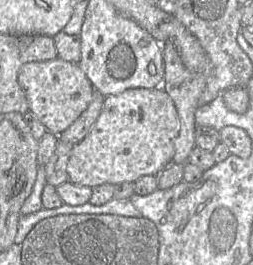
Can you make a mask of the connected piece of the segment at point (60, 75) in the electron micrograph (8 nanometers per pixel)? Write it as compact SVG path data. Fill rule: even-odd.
M58 57L46 61L29 62L18 71L18 84L29 106L29 111L54 135L64 132L88 107L94 87L78 63Z

